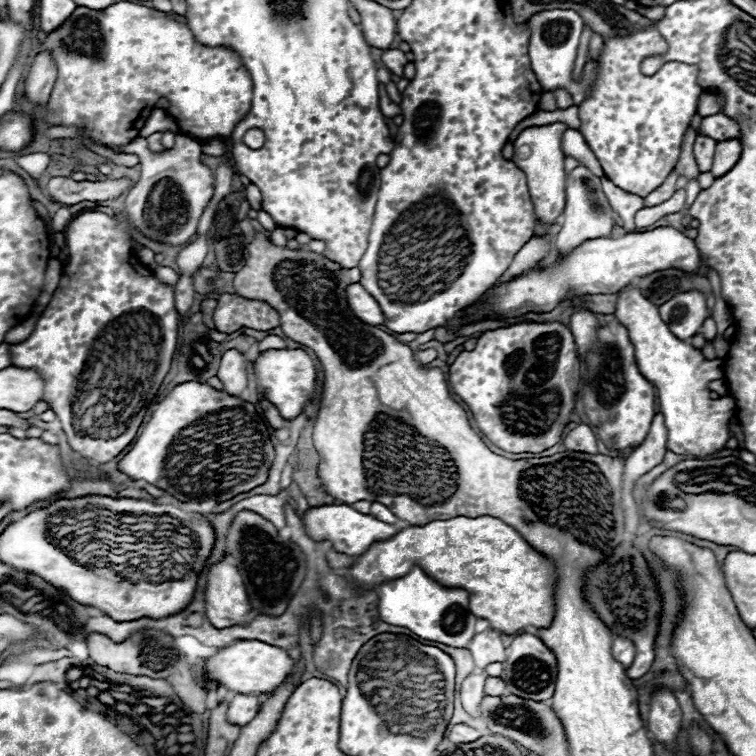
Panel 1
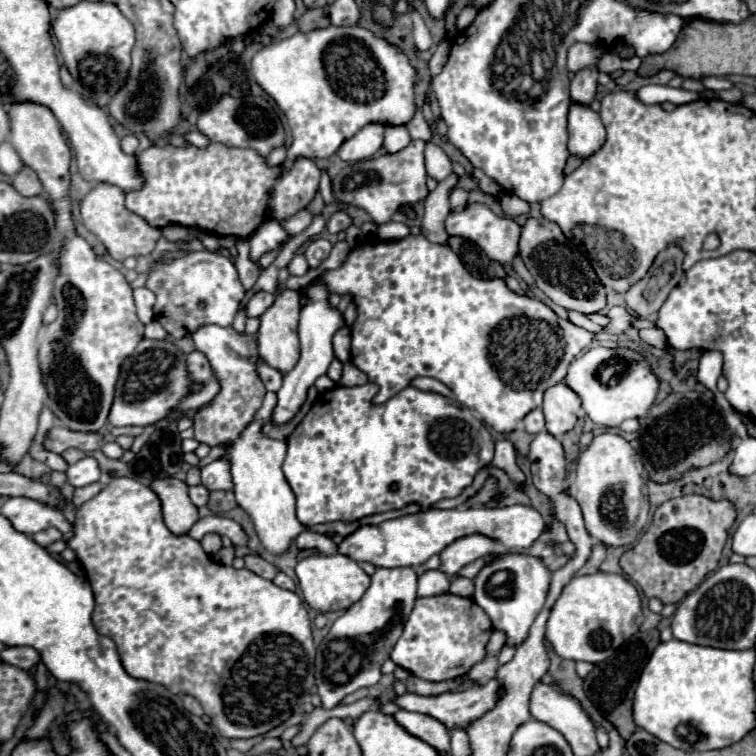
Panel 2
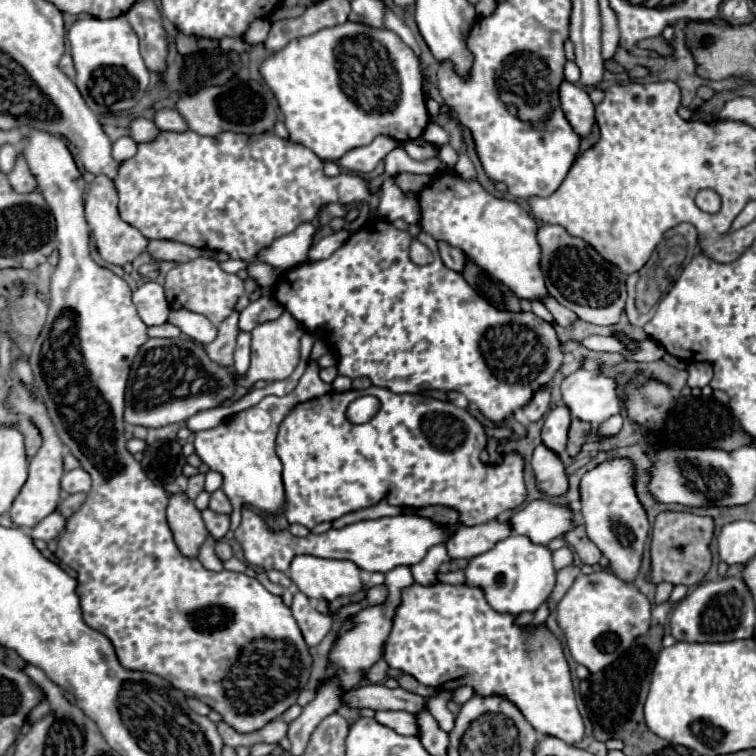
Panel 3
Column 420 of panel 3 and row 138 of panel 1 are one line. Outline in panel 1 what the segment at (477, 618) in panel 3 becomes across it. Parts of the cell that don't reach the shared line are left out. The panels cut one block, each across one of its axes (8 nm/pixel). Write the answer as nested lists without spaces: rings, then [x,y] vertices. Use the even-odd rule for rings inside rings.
[[[650,24],[648,28],[634,30],[626,36],[610,36],[604,40],[600,58],[598,58],[598,78],[594,82],[594,88],[590,96],[578,104],[580,112],[580,134],[586,138],[588,146],[592,148],[594,156],[598,158],[604,176],[614,182],[618,188],[646,198],[652,190],[656,190],[666,176],[674,170],[678,158],[680,158],[680,146],[684,140],[684,134],[690,126],[692,116],[698,110],[700,94],[704,88],[698,84],[698,66],[670,60],[666,62],[656,74],[644,76],[640,70],[640,62],[646,56],[664,54],[668,50],[668,42],[660,36],[656,24]]]

